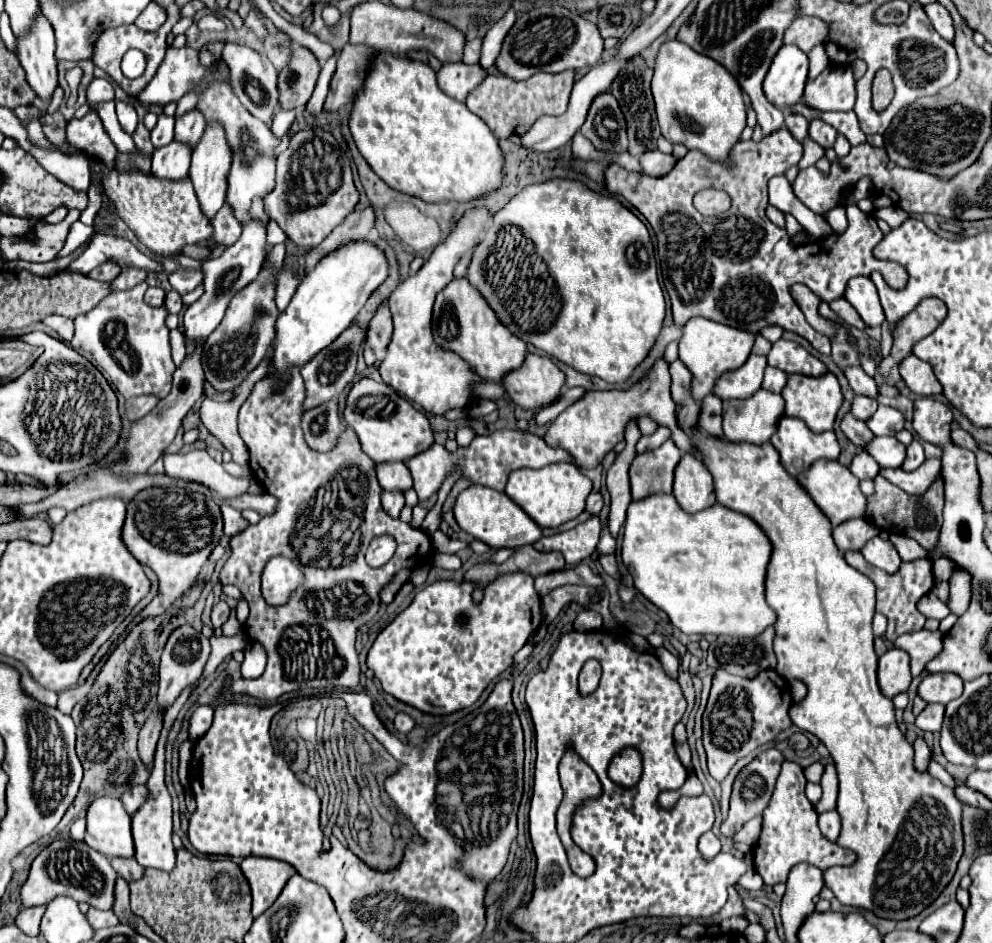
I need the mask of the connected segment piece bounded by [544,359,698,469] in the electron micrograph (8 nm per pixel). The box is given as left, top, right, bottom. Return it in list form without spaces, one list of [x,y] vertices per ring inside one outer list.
[[[664,359],[656,361],[654,369],[628,391],[612,389],[612,391],[586,393],[556,417],[544,439],[548,439],[548,445],[552,447],[562,447],[570,451],[580,469],[594,469],[602,463],[604,455],[614,449],[616,443],[624,441],[624,427],[628,425],[628,421],[642,415],[652,417],[658,425],[668,425],[672,429],[672,441],[682,453],[692,453],[692,455],[698,453],[694,441],[676,425],[676,409],[670,397],[670,373],[668,373],[668,363]]]

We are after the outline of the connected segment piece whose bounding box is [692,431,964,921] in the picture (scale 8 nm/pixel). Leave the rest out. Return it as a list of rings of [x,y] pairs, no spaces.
[[[694,431],[692,437],[696,439],[704,465],[714,477],[716,501],[752,517],[772,543],[772,557],[766,571],[766,601],[776,611],[776,671],[786,679],[800,679],[808,689],[806,697],[792,705],[790,719],[798,729],[814,733],[828,747],[836,763],[840,779],[836,811],[842,817],[842,831],[836,845],[856,853],[856,861],[850,867],[826,869],[824,883],[842,905],[868,909],[882,919],[894,921],[916,917],[932,905],[950,883],[962,857],[960,801],[950,787],[914,767],[914,749],[898,729],[896,717],[892,717],[894,705],[880,693],[876,681],[878,657],[874,653],[872,635],[876,589],[868,577],[846,565],[832,539],[828,517],[816,509],[798,481],[782,469],[780,455],[770,443],[760,447],[752,443],[730,443],[700,431]]]

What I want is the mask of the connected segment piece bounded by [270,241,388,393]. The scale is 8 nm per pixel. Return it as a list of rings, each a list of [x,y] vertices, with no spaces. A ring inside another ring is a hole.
[[[360,241],[342,245],[306,275],[292,301],[276,321],[276,339],[270,355],[270,373],[278,379],[274,393],[284,391],[294,367],[306,365],[352,323],[370,293],[386,279],[386,273],[388,263],[384,253],[368,241]]]

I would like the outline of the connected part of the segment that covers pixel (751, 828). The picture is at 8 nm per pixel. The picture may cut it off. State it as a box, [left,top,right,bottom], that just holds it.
[734,815,762,847]

